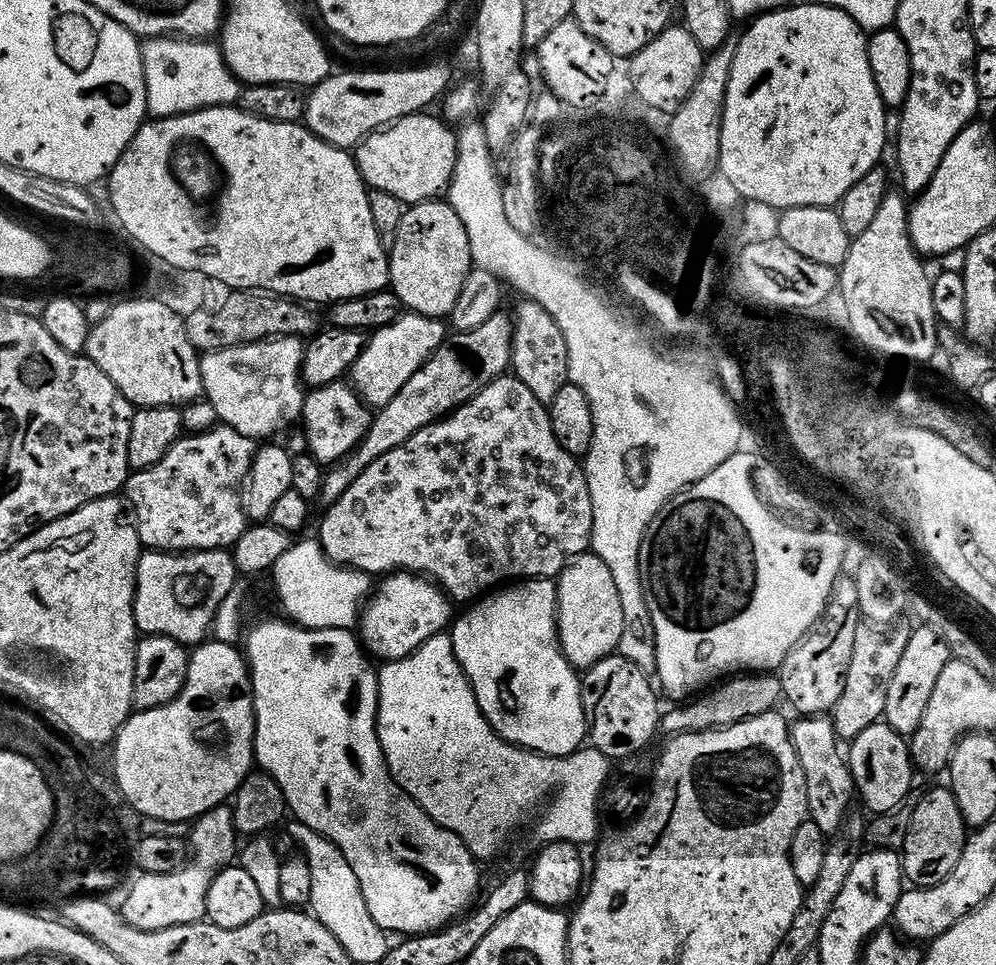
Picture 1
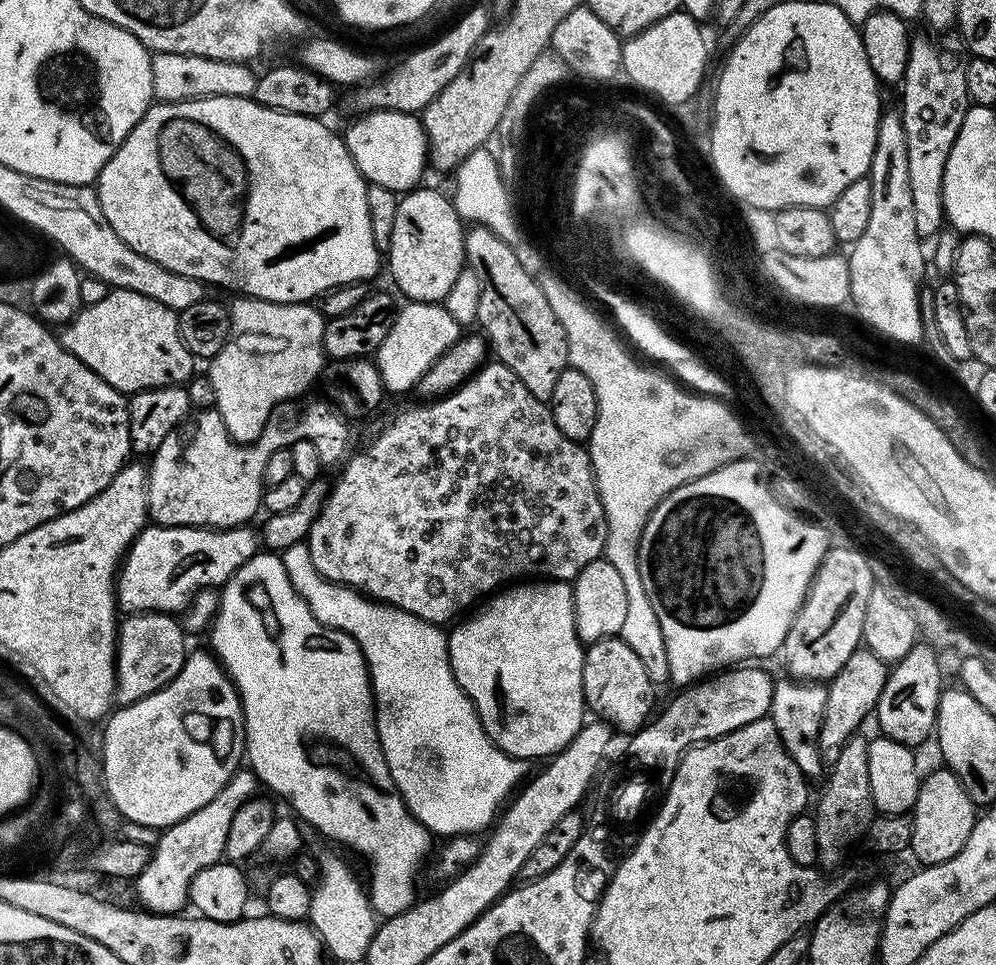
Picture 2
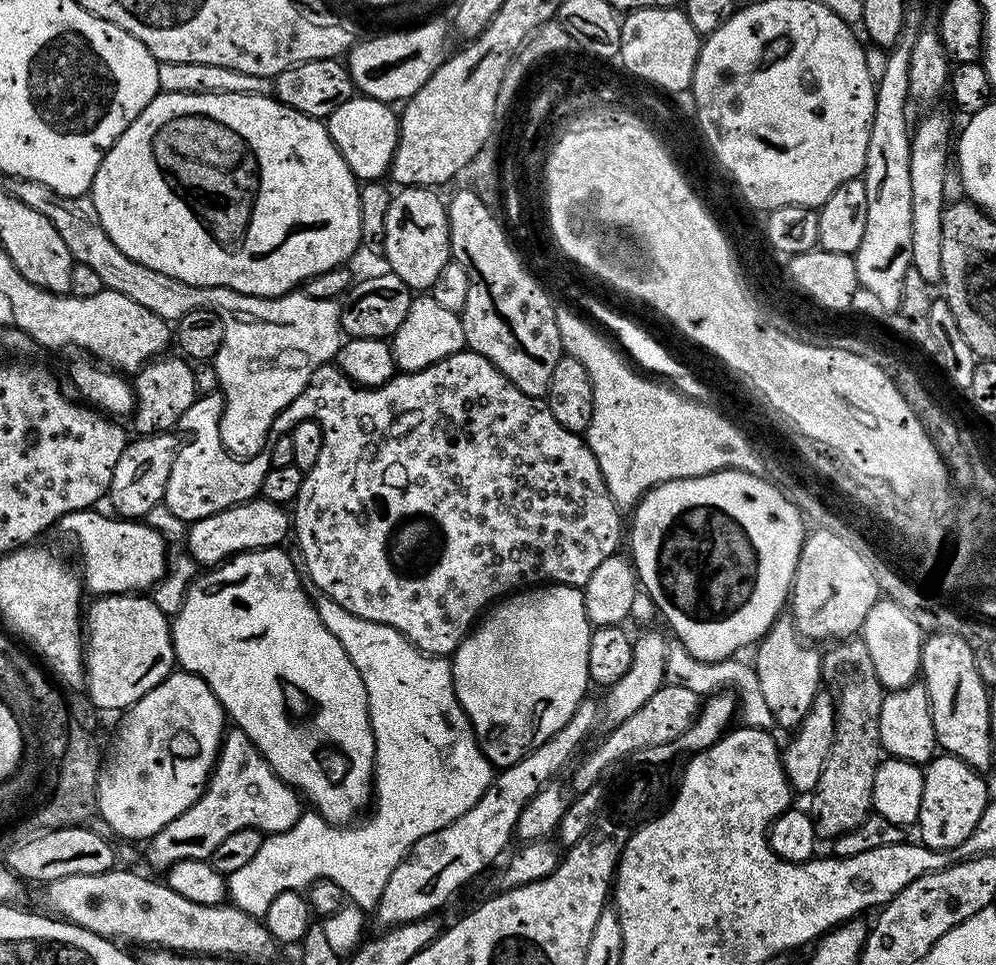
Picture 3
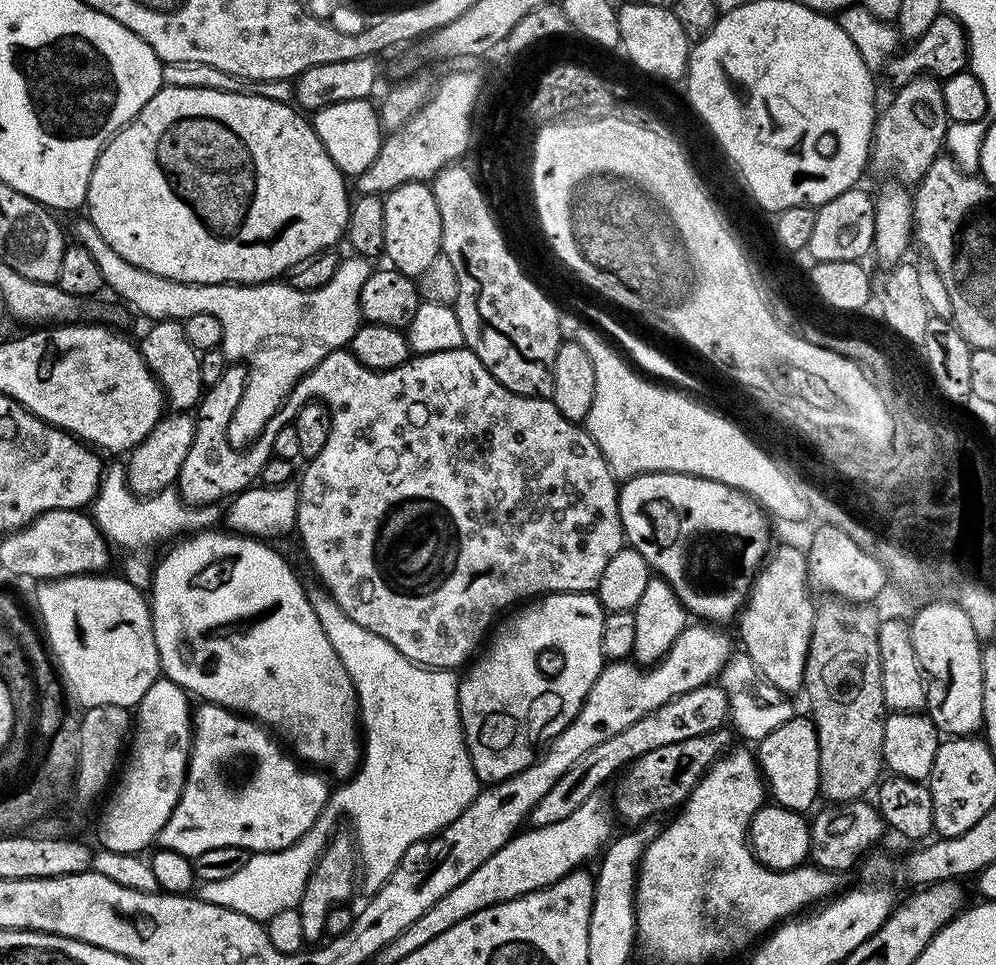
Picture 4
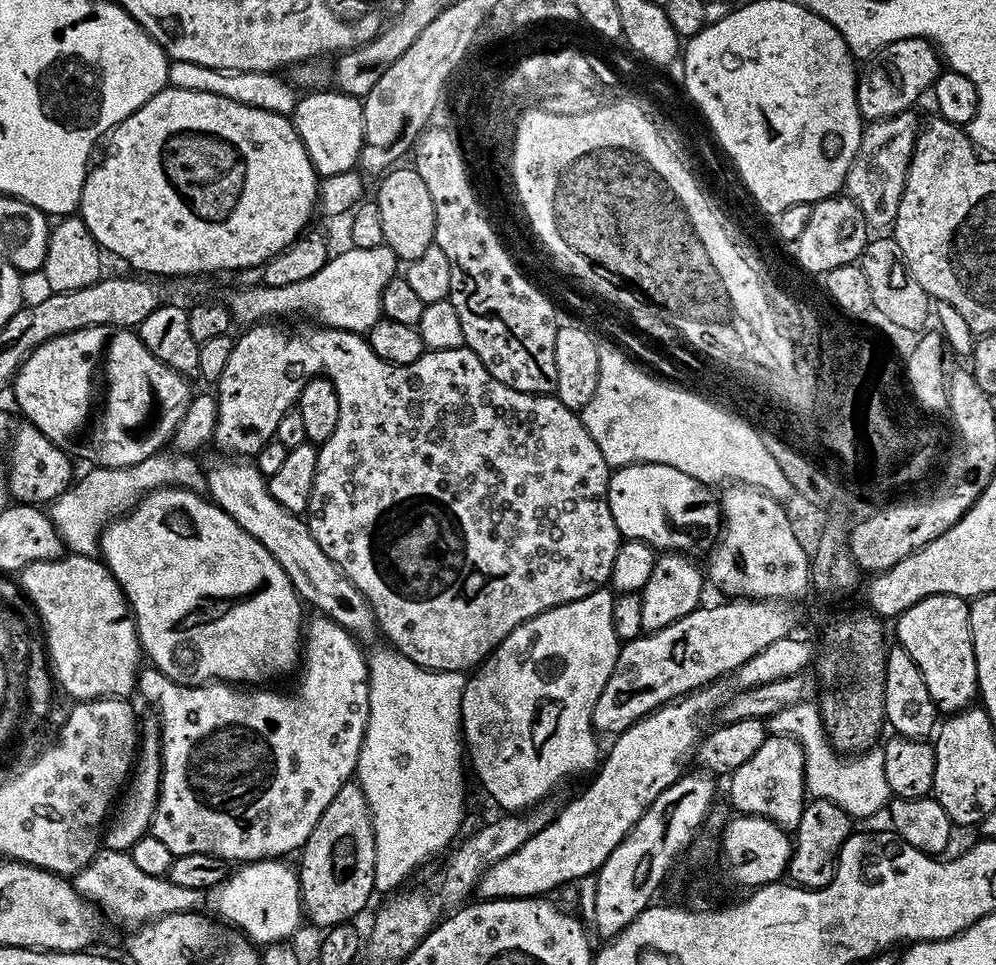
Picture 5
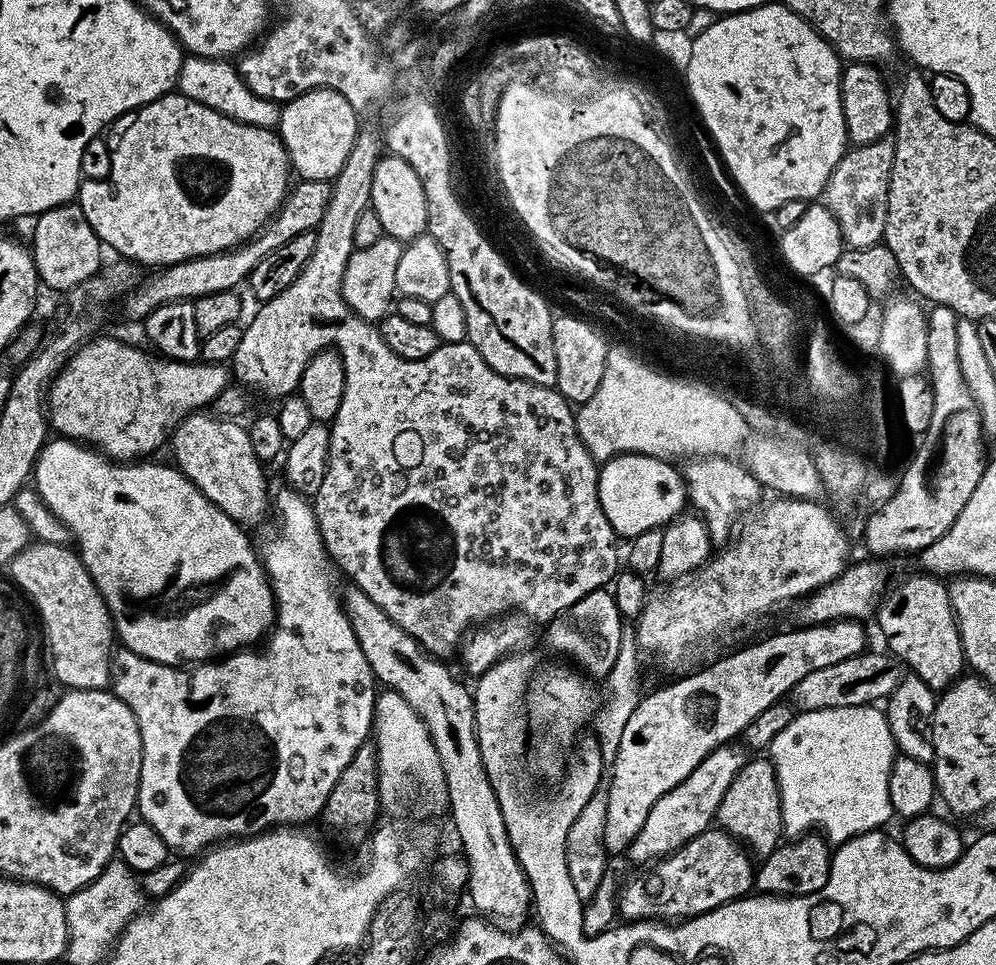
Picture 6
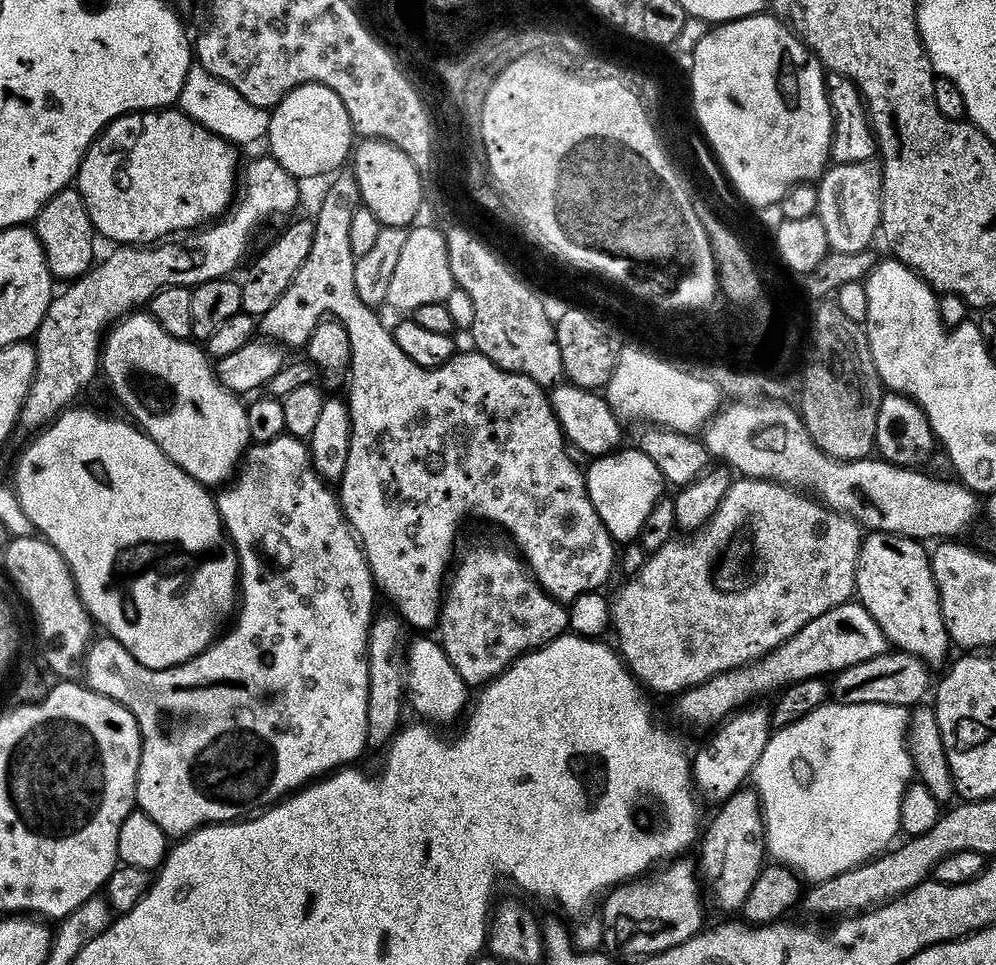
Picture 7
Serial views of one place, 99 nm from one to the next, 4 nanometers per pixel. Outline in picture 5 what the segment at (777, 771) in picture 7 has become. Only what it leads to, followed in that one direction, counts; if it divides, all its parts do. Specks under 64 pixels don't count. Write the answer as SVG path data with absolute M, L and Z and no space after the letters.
M805 702L795 704L786 710L782 710L771 716L770 728L773 733L793 736L799 742L804 751L804 787L807 795L821 800L832 800L842 810L846 810L849 816L872 816L876 811L883 809L889 803L890 793L886 774L884 773L884 753L880 750L869 750L859 754L844 755L836 751L828 742L824 734L824 727L820 721L820 709L815 703Z

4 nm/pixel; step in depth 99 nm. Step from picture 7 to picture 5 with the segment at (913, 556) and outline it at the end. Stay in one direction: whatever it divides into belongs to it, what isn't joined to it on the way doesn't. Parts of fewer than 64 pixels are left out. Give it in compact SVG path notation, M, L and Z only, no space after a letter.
M927 596L894 620L895 643L904 648L920 668L930 698L940 714L963 712L978 696L978 666L974 658L968 606L969 601L962 596Z

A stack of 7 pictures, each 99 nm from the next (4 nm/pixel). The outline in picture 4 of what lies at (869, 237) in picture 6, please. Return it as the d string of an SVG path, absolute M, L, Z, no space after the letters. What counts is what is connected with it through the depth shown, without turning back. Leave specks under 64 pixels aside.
M927 75L915 76L895 89L896 97L879 109L872 130L870 164L880 172L889 172L905 186L915 185L926 174L944 148L950 123L946 104L942 102L941 81Z

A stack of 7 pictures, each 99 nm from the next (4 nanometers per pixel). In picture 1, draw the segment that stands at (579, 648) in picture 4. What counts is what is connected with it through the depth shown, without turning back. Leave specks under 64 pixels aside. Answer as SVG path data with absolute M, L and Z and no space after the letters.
M524 578L485 595L476 606L473 612L464 612L461 616L459 613L453 619L450 635L458 666L464 668L486 722L490 722L492 730L501 738L518 742L521 748L531 748L544 756L568 755L585 739L586 721L584 707L578 699L577 669L569 665L554 635L553 581Z

